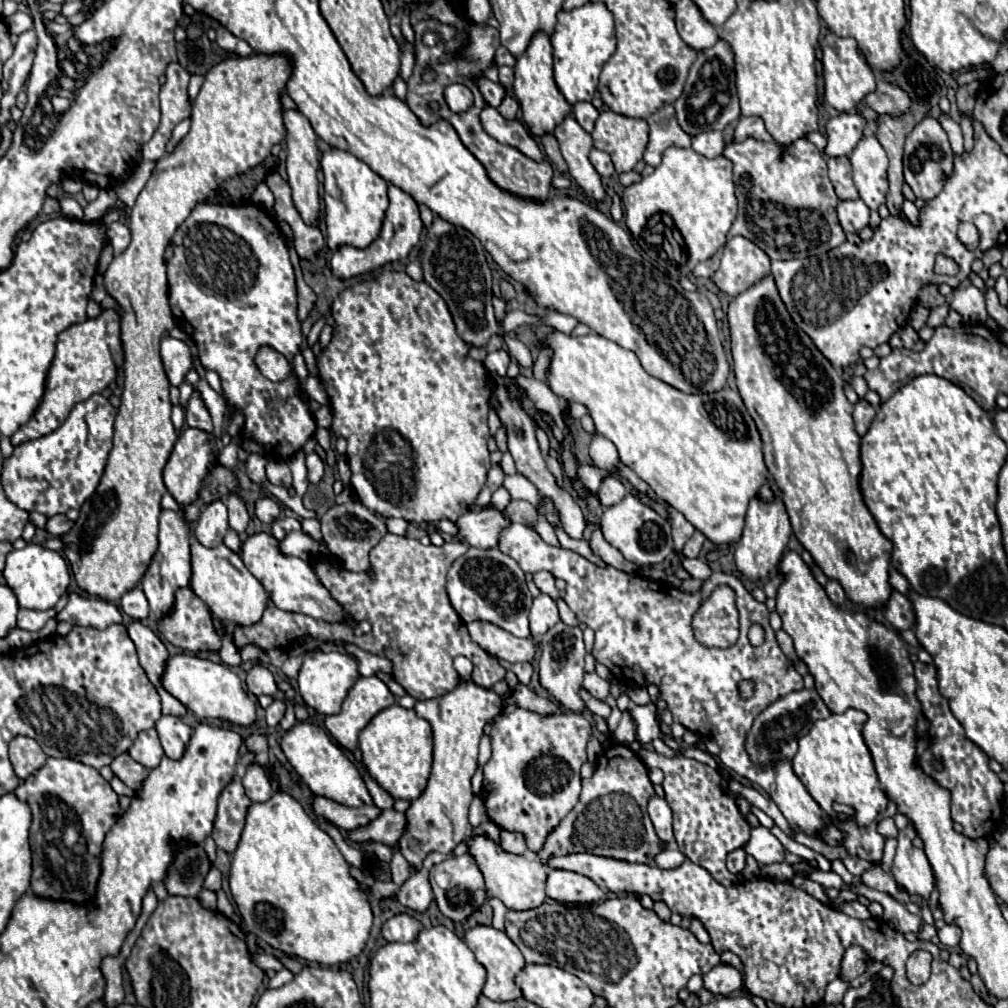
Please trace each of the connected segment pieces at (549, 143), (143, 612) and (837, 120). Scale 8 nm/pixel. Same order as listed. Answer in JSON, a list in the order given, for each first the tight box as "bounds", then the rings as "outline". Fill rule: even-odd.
[{"bounds":[540,133,568,173],"outline":[[[548,133],[548,135],[544,135],[540,141],[542,141],[542,147],[544,147],[544,153],[546,153],[548,161],[550,161],[560,173],[568,173],[568,167],[566,167],[566,161],[562,159],[562,155],[560,155],[560,149],[558,149],[558,141],[556,141],[556,137]]]},{"bounds":[120,587,150,621],"outline":[[[136,587],[136,589],[128,591],[126,595],[122,595],[122,599],[120,599],[120,609],[122,609],[126,615],[130,615],[132,619],[138,619],[138,621],[146,619],[148,613],[150,613],[150,607],[148,607],[148,599],[146,599],[142,587]]]},{"bounds":[824,113,868,157],"outline":[[[842,113],[832,117],[826,125],[828,145],[824,155],[826,157],[848,155],[856,147],[856,143],[864,137],[866,123],[868,121],[860,113]]]}]

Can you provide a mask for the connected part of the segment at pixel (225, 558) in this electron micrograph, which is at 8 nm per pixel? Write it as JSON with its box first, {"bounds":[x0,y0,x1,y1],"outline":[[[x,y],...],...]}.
{"bounds":[190,539,270,625],"outline":[[[192,539],[190,555],[192,555],[190,587],[210,607],[212,615],[216,615],[222,621],[238,625],[254,625],[262,617],[266,605],[270,605],[270,597],[260,585],[260,581],[242,565],[242,559],[234,551],[230,551],[226,545],[208,549],[202,547],[196,539]]]}

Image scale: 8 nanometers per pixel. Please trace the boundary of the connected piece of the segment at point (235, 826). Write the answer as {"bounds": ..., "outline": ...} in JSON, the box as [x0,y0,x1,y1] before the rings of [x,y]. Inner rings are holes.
{"bounds":[212,777,252,853],"outline":[[[234,777],[232,783],[224,787],[218,799],[218,813],[212,829],[212,837],[218,849],[224,849],[226,853],[234,853],[240,841],[240,833],[244,829],[244,819],[250,805],[252,801],[246,797],[240,779]]]}

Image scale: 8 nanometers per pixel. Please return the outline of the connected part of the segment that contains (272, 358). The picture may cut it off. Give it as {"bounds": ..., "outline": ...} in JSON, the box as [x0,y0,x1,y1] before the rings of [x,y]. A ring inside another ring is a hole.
{"bounds":[256,345,292,383],"outline":[[[264,345],[258,349],[256,353],[256,365],[260,369],[260,373],[264,377],[268,377],[270,381],[278,383],[282,379],[286,379],[288,375],[292,375],[292,365],[286,361],[284,355],[280,355],[278,351],[274,351],[272,347]]]}

